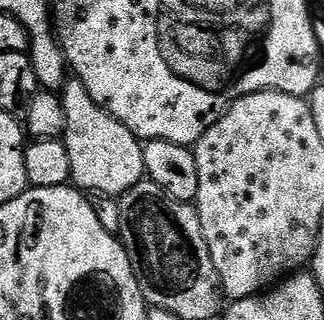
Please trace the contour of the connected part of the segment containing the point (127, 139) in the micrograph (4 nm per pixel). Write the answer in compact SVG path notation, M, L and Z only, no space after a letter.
M78 80L64 82L61 91L66 122L61 140L69 152L71 182L91 196L128 194L145 178L144 143L107 110L102 110Z

